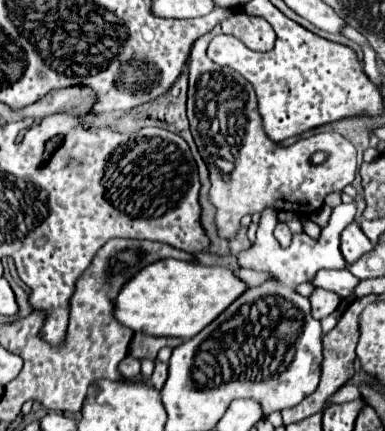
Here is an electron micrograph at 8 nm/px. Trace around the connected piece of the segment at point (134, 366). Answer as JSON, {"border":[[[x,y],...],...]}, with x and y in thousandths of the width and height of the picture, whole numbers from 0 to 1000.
{"border":[[[327,826],[322,835],[317,835],[317,845],[306,845],[306,858],[312,858],[312,868],[322,872],[322,877],[353,877],[358,868],[364,868],[364,835],[353,835],[348,826]]]}

